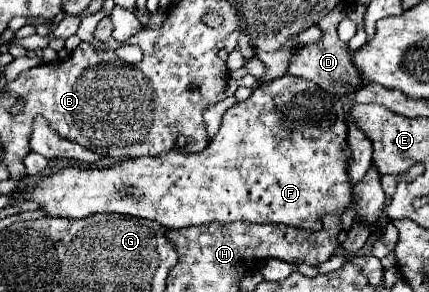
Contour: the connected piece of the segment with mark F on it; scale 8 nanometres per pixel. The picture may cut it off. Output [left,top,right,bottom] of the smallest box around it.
[17,74,353,230]

